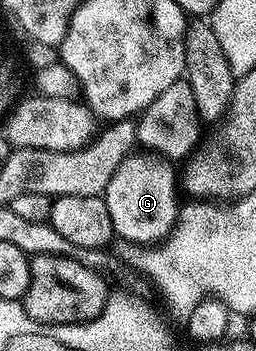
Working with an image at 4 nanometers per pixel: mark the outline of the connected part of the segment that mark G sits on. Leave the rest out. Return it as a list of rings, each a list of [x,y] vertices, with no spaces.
[[[131,152],[120,168],[112,172],[104,195],[108,204],[108,216],[112,216],[112,228],[119,239],[138,244],[160,242],[178,221],[180,213],[180,186],[176,181],[175,163],[155,152]]]

